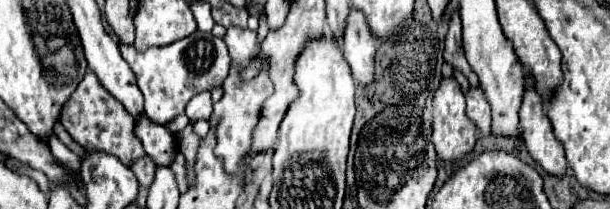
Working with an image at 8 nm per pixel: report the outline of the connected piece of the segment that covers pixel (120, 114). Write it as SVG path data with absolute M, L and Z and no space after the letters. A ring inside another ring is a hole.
M93 73L83 77L83 81L79 83L79 89L75 89L75 93L71 95L71 101L67 101L61 113L61 123L69 131L69 135L87 151L103 151L103 153L115 155L127 167L133 161L137 161L137 157L145 157L145 149L141 147L141 141L133 133L135 129L133 117L129 117L129 113L115 97L105 93L105 89L99 85Z

